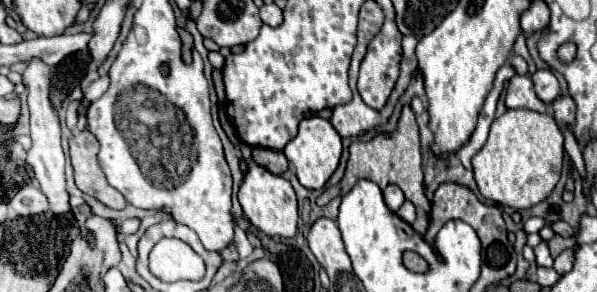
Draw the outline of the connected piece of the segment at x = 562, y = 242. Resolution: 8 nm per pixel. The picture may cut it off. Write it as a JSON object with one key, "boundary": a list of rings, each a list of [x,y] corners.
{"boundary":[[[553,236],[549,242],[555,242],[555,256],[559,256],[563,250],[573,248],[577,244],[575,238],[563,238],[563,236]]]}

